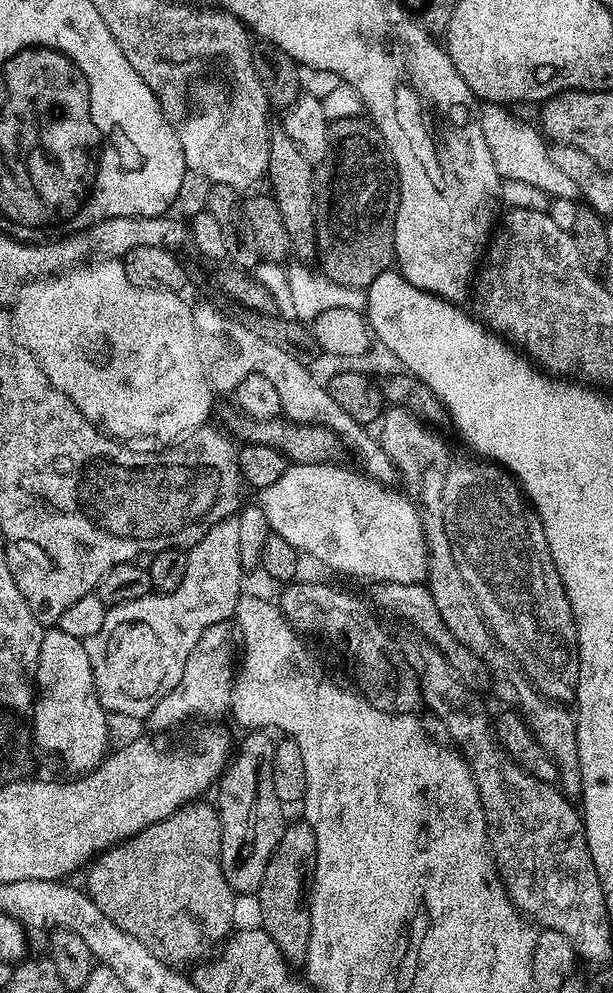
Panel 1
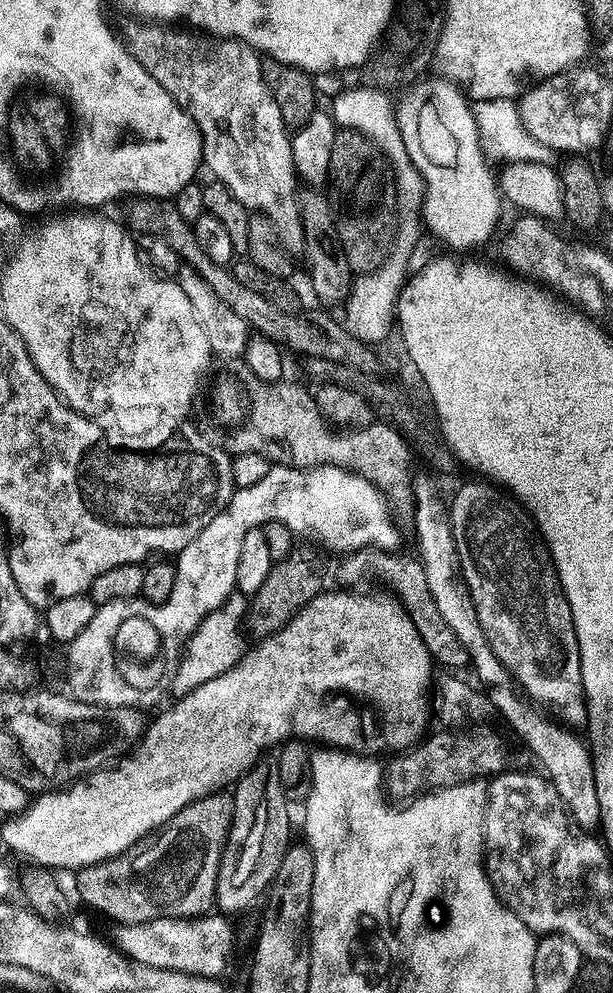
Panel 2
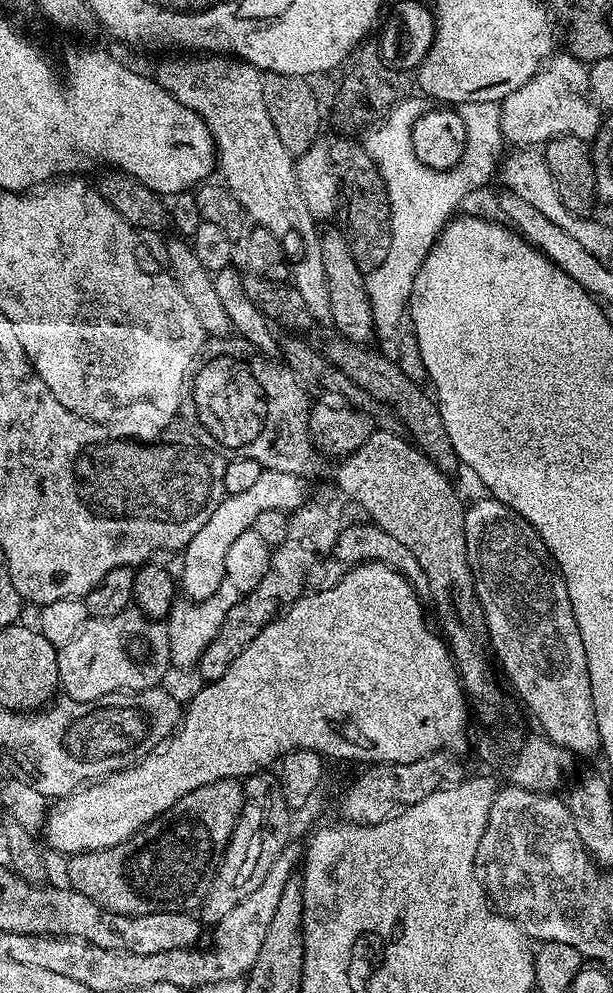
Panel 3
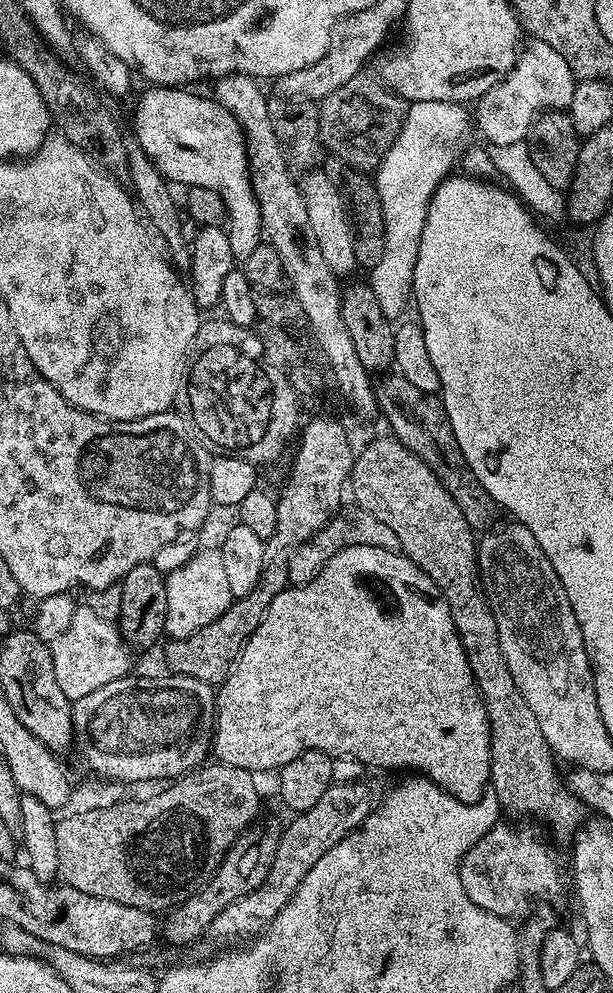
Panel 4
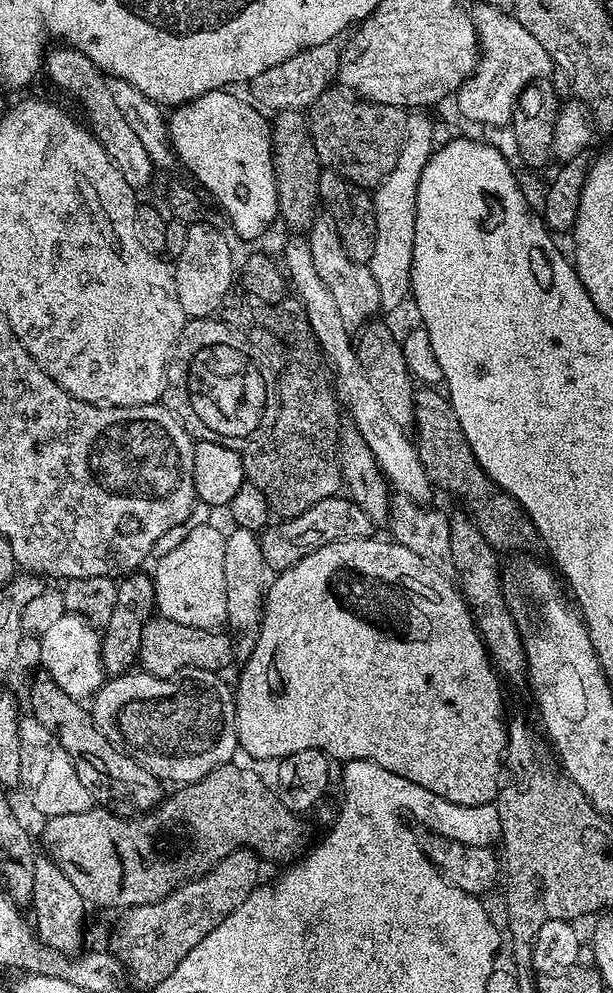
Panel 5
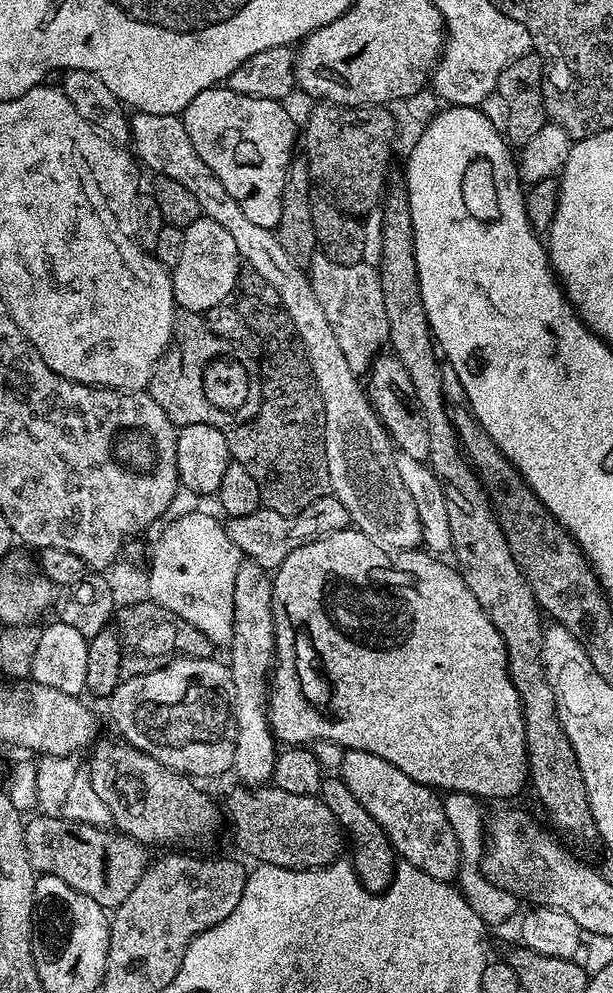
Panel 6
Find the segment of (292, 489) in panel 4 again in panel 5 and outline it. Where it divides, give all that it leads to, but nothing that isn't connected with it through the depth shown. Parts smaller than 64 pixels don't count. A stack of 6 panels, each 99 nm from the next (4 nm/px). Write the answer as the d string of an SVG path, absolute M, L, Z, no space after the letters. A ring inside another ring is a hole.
M156 614L146 622L142 630L139 667L152 676L173 677L185 668L201 668L211 672L220 672L234 660L234 640L227 631L213 630L198 624L174 622Z

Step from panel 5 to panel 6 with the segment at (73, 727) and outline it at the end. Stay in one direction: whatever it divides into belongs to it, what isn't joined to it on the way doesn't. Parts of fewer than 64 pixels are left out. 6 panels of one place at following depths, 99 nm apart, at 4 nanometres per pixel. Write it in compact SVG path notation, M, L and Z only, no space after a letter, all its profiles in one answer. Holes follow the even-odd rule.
M97 739L91 745L92 757L87 757L86 763L90 774L90 786L102 798L106 810L110 810L110 818L115 831L123 832L141 845L148 844L181 844L181 849L192 850L199 840L212 840L220 832L220 816L216 806L204 792L195 788L189 777L162 766L152 756L132 747L127 742L115 744L112 740Z

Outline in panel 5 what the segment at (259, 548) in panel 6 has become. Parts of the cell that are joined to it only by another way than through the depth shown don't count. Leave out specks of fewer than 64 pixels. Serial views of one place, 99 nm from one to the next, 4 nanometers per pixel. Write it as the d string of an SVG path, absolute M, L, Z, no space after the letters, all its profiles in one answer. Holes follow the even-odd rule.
M347 495L330 496L310 506L300 516L285 519L265 527L259 533L264 564L273 573L284 572L297 564L306 554L339 540L358 540L373 535L372 519ZM273 527L273 528L272 528Z

